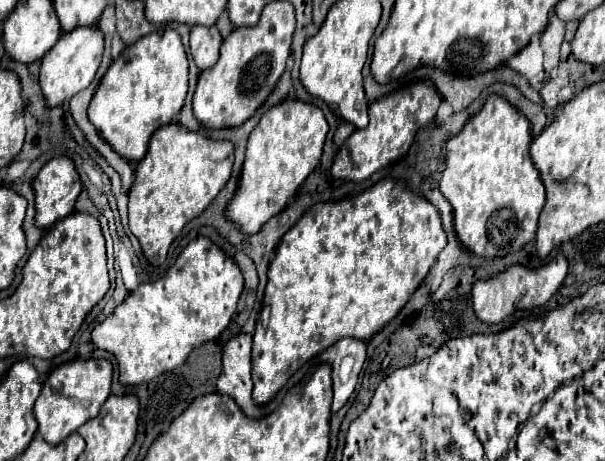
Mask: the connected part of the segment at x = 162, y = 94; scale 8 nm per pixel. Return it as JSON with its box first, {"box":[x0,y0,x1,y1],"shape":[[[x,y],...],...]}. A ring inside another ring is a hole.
{"box":[89,29,187,161],"shape":[[[175,29],[145,35],[131,47],[125,47],[111,63],[91,99],[89,119],[123,159],[141,161],[153,131],[171,123],[181,111],[187,95],[187,75],[187,55]]]}

